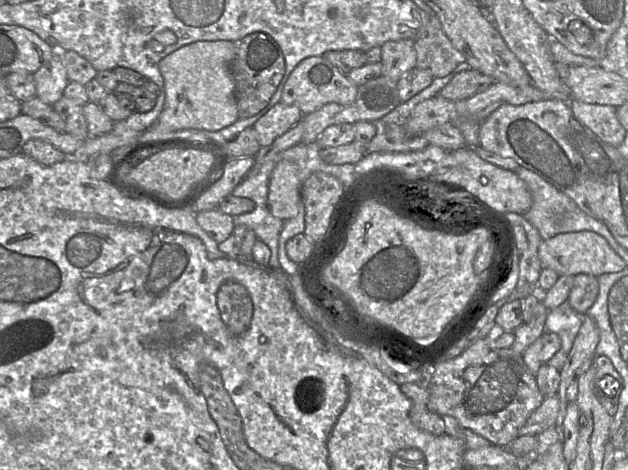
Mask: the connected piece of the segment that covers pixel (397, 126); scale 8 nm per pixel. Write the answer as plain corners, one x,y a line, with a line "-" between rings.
467,61
459,64
445,77
434,78
432,83
420,93
406,102
401,102
390,113
375,121
377,132
366,146
366,154
374,152
413,152
426,148
429,144
423,134
410,134
406,130
406,122
416,105
437,94
457,74
470,69

